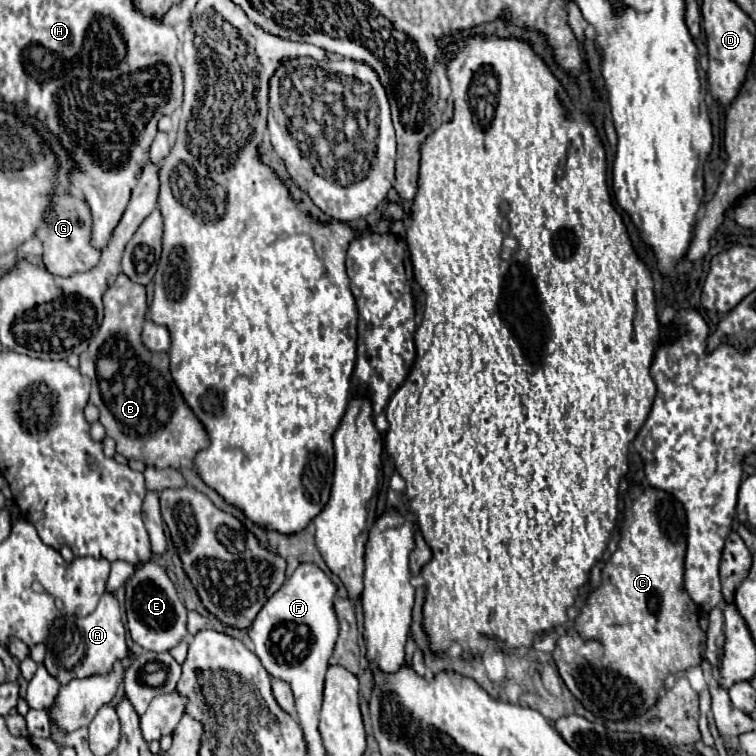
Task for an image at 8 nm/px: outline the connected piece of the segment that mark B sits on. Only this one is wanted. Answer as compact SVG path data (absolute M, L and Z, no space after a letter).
M119 274L117 280L105 290L103 296L105 318L97 332L97 336L89 342L89 348L79 356L79 372L91 380L91 396L93 402L101 410L99 422L105 426L107 436L117 442L117 452L125 458L141 460L153 468L181 468L181 460L191 460L195 454L209 446L209 434L195 412L187 406L181 390L171 378L169 372L169 354L167 352L151 352L141 342L141 328L147 314L147 296L145 286L131 282L125 274Z

